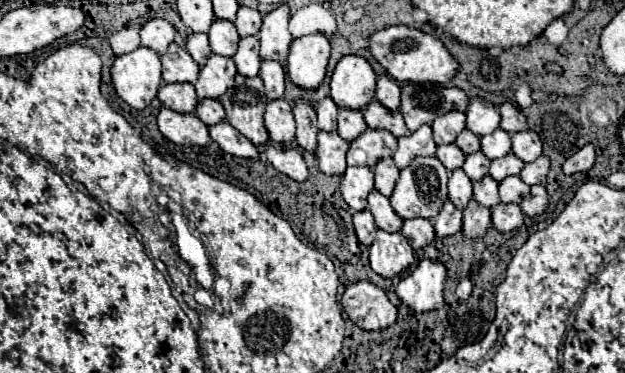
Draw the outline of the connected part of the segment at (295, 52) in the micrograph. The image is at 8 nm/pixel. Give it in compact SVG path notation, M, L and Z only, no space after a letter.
M322 33L294 39L288 55L288 77L300 89L318 89L326 75L330 43Z

